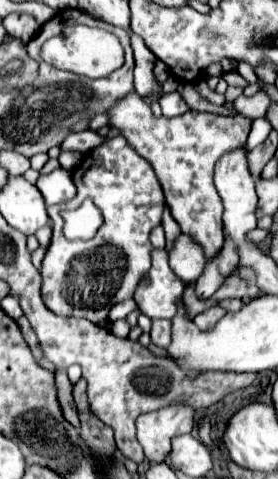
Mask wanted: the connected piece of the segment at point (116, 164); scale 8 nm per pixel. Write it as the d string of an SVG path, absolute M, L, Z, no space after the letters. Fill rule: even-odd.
M123 136L111 138L85 154L71 174L77 188L75 198L61 206L47 208L53 220L53 238L41 266L41 298L43 304L59 316L83 316L99 324L107 320L113 304L133 298L139 280L147 274L153 250L149 232L161 224L165 198L151 164L139 158ZM87 196L101 208L105 222L93 240L67 240L61 232L59 210L77 208Z

